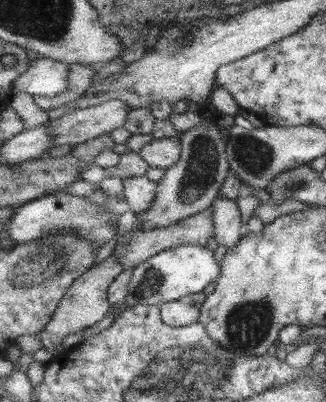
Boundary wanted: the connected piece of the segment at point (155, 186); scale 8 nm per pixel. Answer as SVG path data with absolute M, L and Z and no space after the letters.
M134 177L124 181L126 201L136 215L154 210L158 200L159 183L145 177Z

